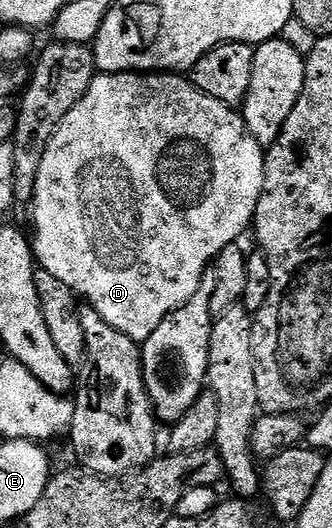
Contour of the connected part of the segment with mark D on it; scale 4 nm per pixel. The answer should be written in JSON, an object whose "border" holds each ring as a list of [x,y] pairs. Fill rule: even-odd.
{"border":[[[99,73],[89,91],[85,91],[81,103],[61,119],[53,139],[49,139],[49,147],[45,147],[41,171],[37,171],[33,252],[38,268],[49,271],[49,275],[57,275],[57,279],[72,289],[76,297],[92,305],[109,327],[117,327],[117,331],[129,335],[134,341],[147,341],[170,313],[193,299],[203,273],[211,268],[219,253],[236,244],[240,240],[238,237],[252,228],[263,190],[264,160],[264,146],[253,139],[242,116],[232,106],[205,95],[186,76],[177,73]]]}

